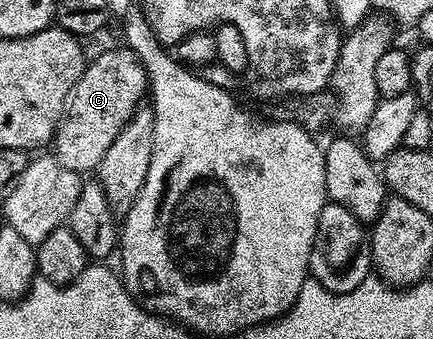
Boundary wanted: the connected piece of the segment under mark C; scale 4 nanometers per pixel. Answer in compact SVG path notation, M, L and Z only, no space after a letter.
M106 47L100 58L86 63L85 73L65 101L65 113L51 141L52 155L72 172L88 174L92 168L93 171L100 169L103 154L107 154L111 142L115 142L119 130L123 130L131 114L142 107L144 100L141 99L146 99L148 86L145 68L130 48Z

